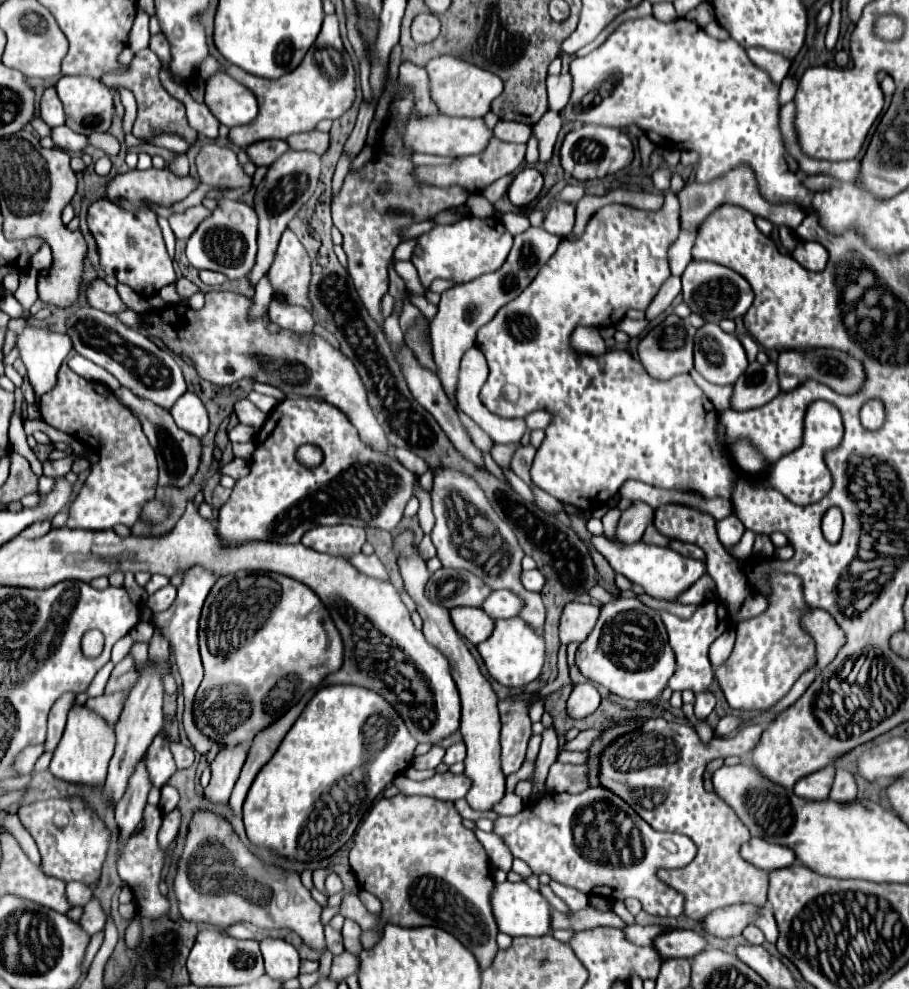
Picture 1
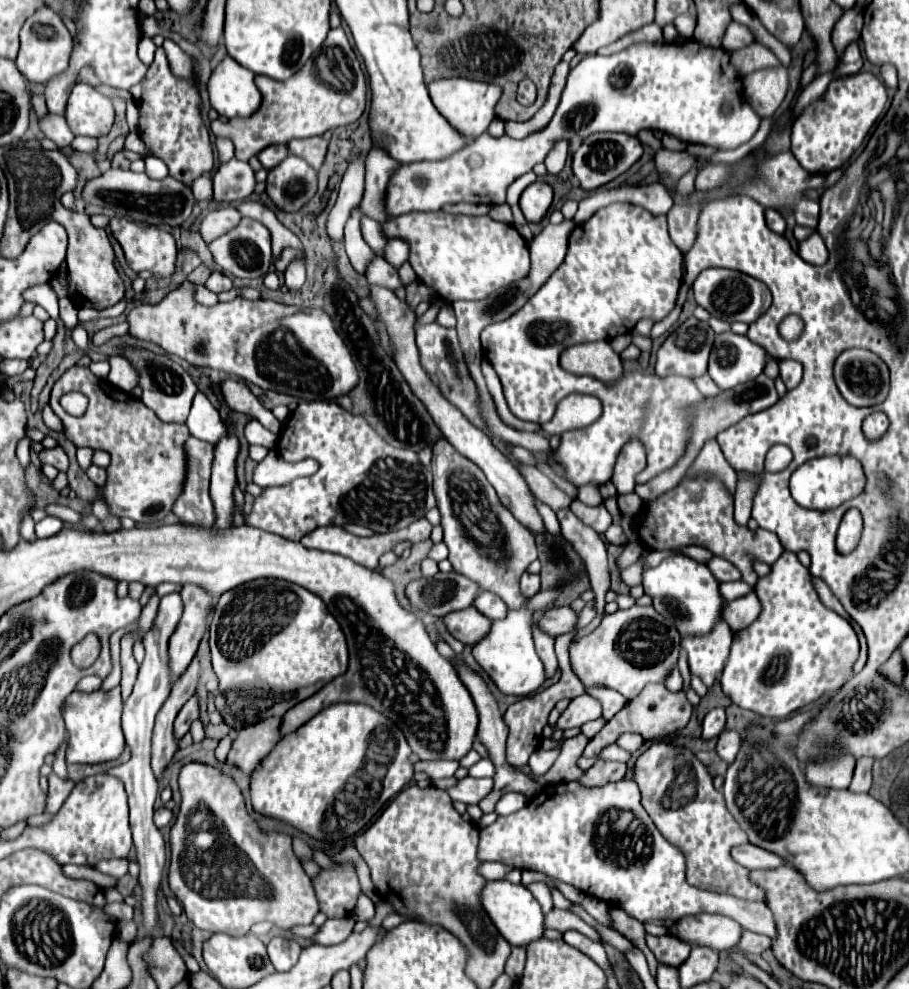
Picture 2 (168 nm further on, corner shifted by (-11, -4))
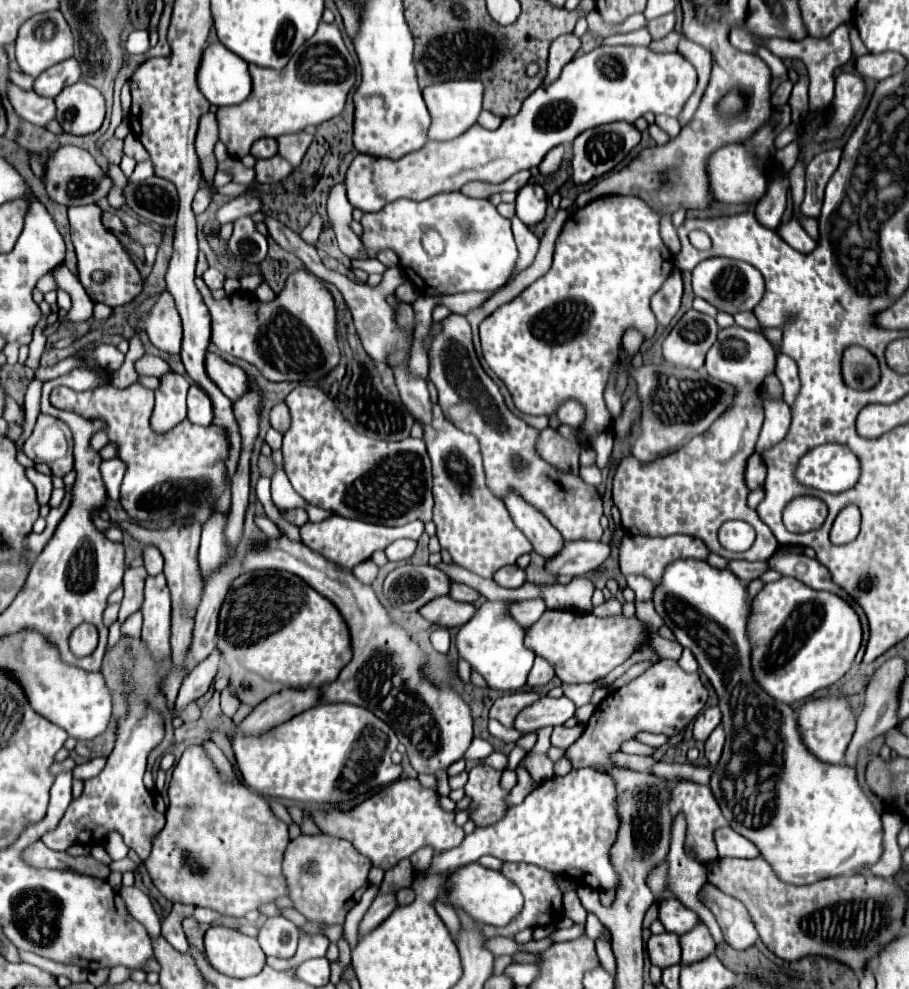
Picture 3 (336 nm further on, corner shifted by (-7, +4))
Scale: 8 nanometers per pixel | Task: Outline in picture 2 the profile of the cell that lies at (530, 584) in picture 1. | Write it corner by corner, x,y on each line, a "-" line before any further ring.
524,573
520,579
520,591
524,597
534,597
540,591
540,575

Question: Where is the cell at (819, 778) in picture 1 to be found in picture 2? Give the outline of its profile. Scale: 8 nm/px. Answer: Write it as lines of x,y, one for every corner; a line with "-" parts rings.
842,755
838,759
826,763
808,763
804,769
806,781
812,787
828,787
828,789
848,789
854,771
854,759
850,755

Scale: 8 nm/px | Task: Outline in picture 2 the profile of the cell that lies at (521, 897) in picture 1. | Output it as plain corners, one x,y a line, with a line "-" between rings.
490,881
482,891
482,905
490,913
490,919
498,927
500,935
510,945
528,945
534,939
540,939
546,931
544,913
534,895
524,885
514,885
510,881

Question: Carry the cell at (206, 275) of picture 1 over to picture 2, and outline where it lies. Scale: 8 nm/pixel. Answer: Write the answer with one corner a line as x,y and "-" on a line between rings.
212,271
212,275
210,275
208,281
206,281
206,287
208,287
210,291
214,291
214,293
230,291
230,289
232,289
232,281
230,281
230,277
226,277
224,273

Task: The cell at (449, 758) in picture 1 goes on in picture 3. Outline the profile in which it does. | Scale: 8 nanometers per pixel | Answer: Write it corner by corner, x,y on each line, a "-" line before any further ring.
474,737
474,739
472,739
472,745
470,745
468,751
466,751
466,759
476,759
476,761
480,761
480,759
488,757
490,753
494,753
494,747
492,747
486,739

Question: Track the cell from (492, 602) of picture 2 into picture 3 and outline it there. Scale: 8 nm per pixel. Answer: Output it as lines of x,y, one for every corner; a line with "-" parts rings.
452,581
452,585
450,585
450,597
452,597
454,601
472,603
472,601
478,597
478,591
474,591
474,589
468,587
468,585
462,585
462,583

